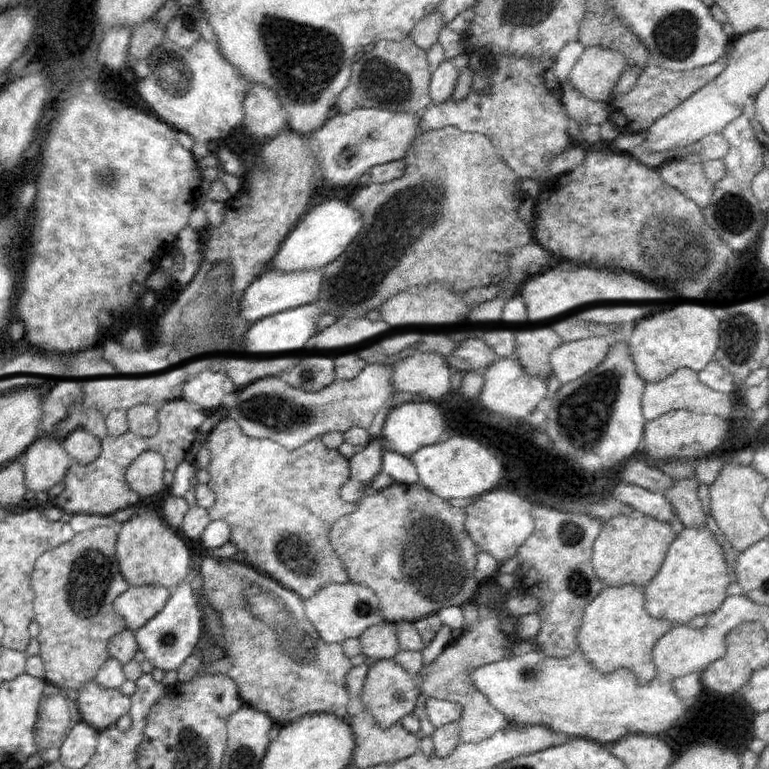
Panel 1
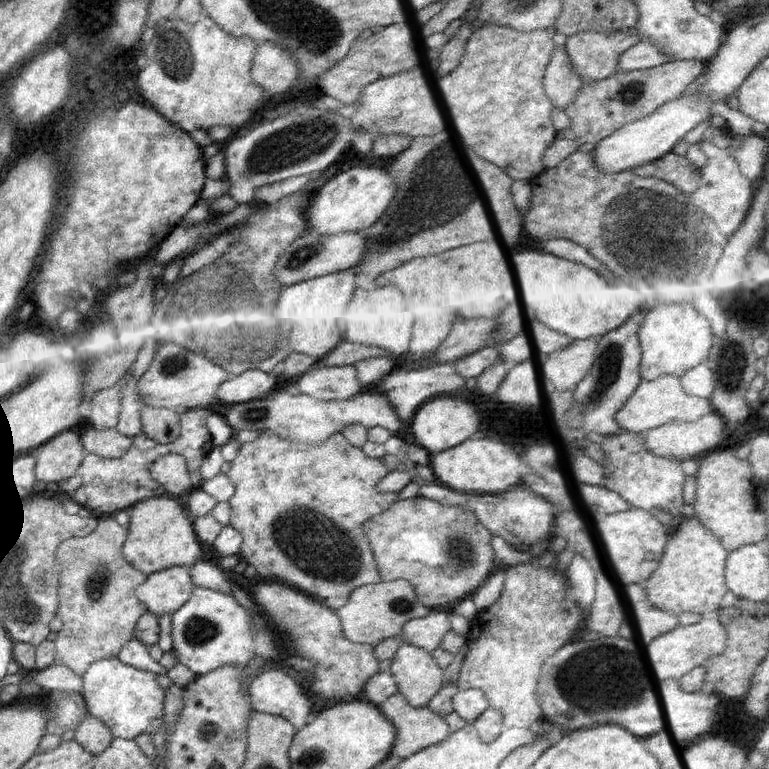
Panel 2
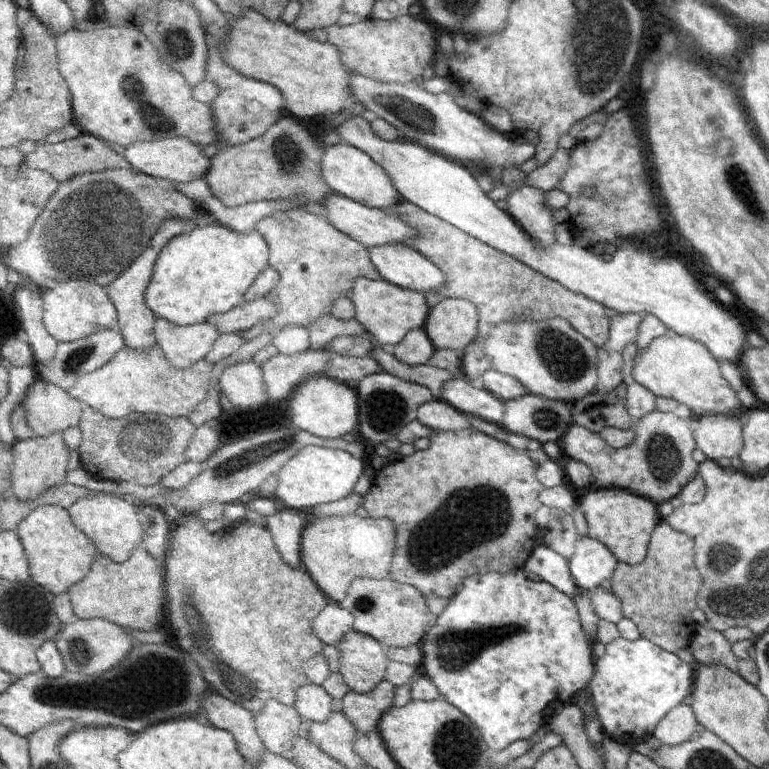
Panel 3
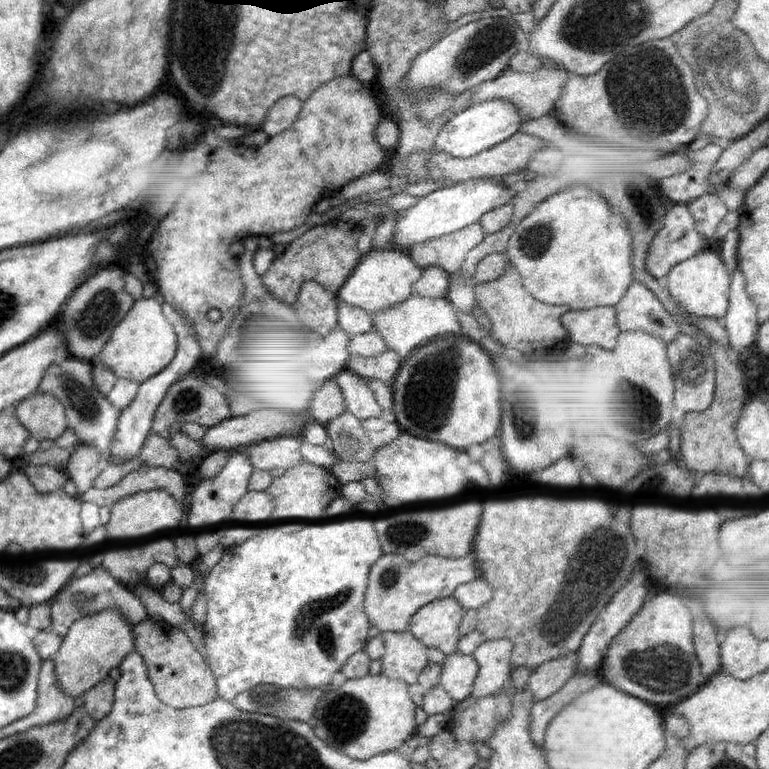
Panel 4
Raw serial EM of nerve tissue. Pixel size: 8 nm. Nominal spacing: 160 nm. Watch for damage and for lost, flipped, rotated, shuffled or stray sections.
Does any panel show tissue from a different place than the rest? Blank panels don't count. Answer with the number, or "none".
none

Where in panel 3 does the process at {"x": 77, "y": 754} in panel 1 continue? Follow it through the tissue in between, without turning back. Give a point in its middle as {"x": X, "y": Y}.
{"x": 676, "y": 726}

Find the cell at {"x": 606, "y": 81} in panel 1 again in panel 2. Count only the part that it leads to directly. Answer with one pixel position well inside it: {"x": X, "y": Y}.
{"x": 595, "y": 55}

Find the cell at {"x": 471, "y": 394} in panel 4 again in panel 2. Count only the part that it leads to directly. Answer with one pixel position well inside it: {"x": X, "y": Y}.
{"x": 441, "y": 424}

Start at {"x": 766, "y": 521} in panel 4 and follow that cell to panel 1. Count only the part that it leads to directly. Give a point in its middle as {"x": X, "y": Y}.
{"x": 757, "y": 569}

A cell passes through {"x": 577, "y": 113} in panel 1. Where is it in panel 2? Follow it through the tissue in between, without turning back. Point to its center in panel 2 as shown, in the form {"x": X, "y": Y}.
{"x": 562, "y": 81}

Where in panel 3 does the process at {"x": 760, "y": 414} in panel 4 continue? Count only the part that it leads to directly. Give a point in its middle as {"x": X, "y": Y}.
{"x": 48, "y": 408}

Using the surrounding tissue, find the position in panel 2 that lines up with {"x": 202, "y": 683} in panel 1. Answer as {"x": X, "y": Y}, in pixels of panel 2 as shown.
{"x": 218, "y": 680}

